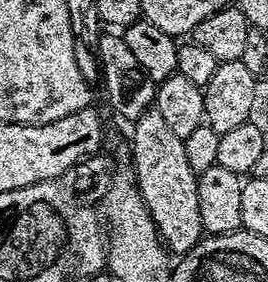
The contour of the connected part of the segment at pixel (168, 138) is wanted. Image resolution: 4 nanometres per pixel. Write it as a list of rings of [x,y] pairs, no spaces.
[[[146,109],[133,122],[131,161],[135,164],[134,180],[151,212],[153,223],[163,245],[172,254],[182,255],[191,250],[204,236],[201,207],[197,204],[197,174],[189,167],[185,155],[185,140],[173,135],[161,111]]]

